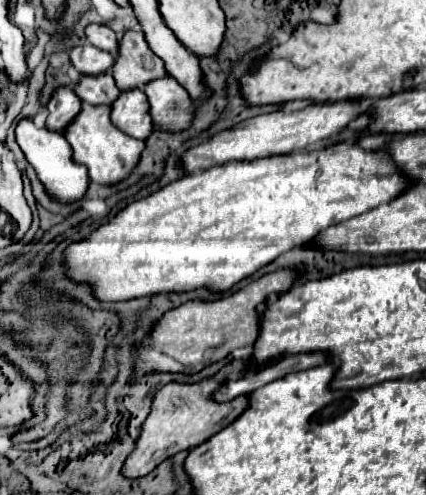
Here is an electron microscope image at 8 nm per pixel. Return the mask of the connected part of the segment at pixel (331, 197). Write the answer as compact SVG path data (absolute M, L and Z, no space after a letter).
M339 143L327 149L317 149L311 153L293 153L293 155L279 155L279 157L265 157L265 159L255 159L255 161L245 161L245 163L225 163L225 165L215 165L209 171L201 171L201 173L193 173L193 175L185 175L165 187L161 187L159 191L143 197L141 201L133 201L129 203L125 209L121 209L113 219L109 219L103 227L97 227L95 231L91 231L87 237L83 237L81 241L69 245L63 251L63 259L61 265L65 267L65 277L73 283L87 283L91 287L91 293L97 301L103 303L117 303L117 301L129 301L129 299L139 299L139 297L149 297L149 295L161 295L161 293L187 293L187 291L195 291L195 289L207 289L211 293L223 293L227 289L231 289L235 283L239 283L241 279L253 275L255 271L259 271L263 265L271 263L277 255L299 247L307 241L311 241L319 231L337 225L353 215L365 213L377 205L389 203L391 199L395 199L395 195L399 195L401 191L405 191L409 183L405 181L405 177L401 177L395 169L395 165L391 163L391 159L381 153L381 151L365 151L359 145L351 145L351 143Z

